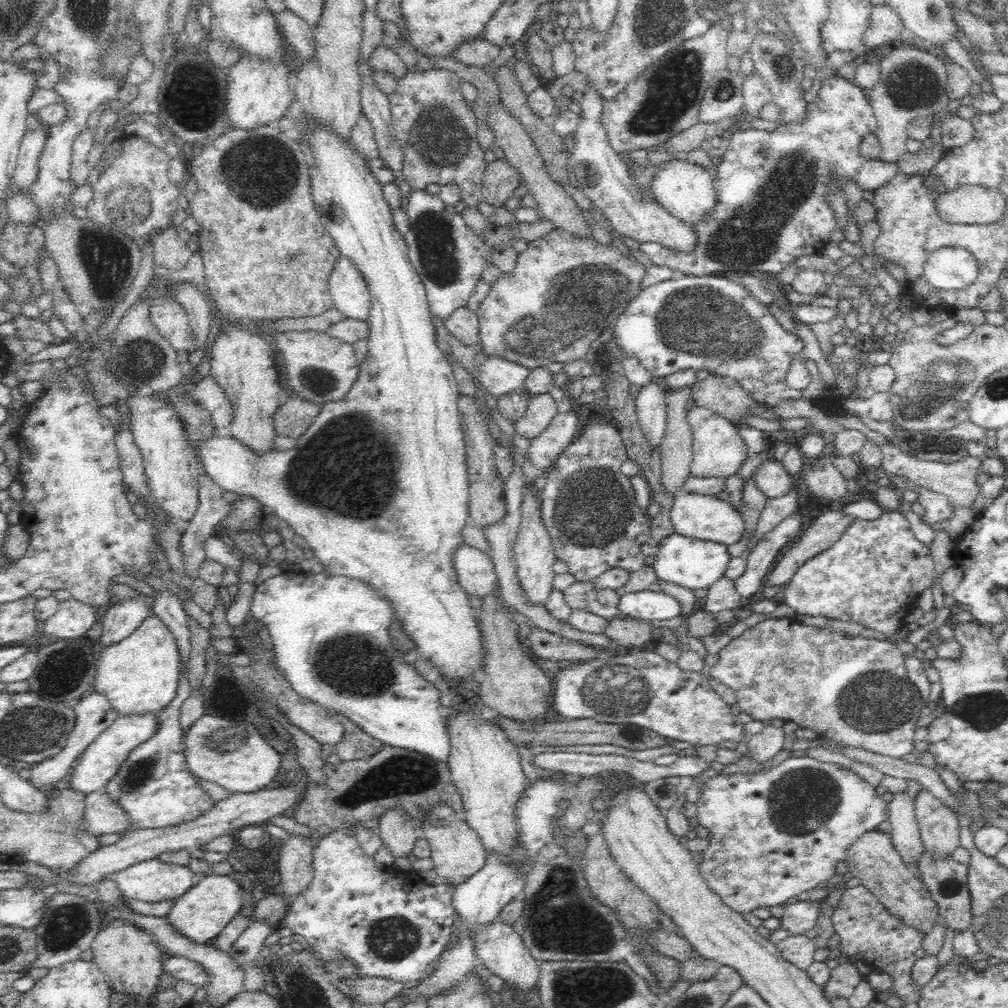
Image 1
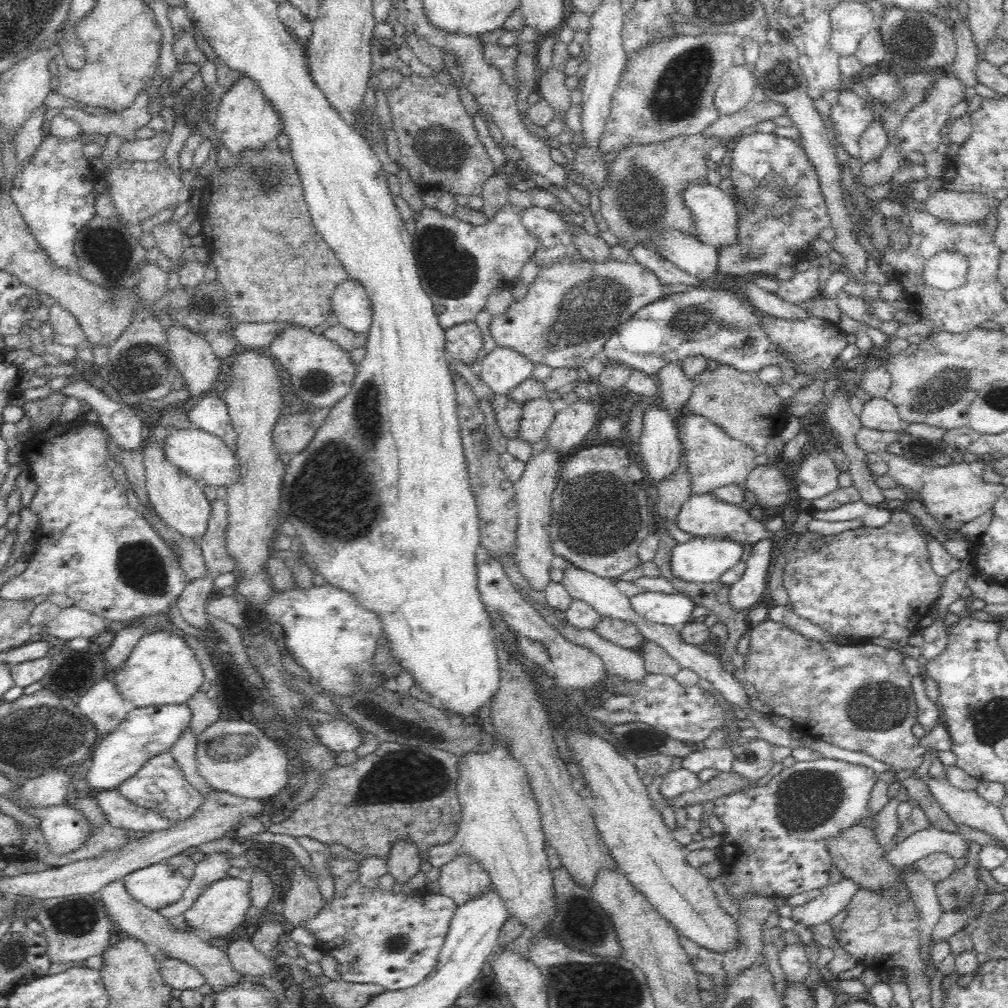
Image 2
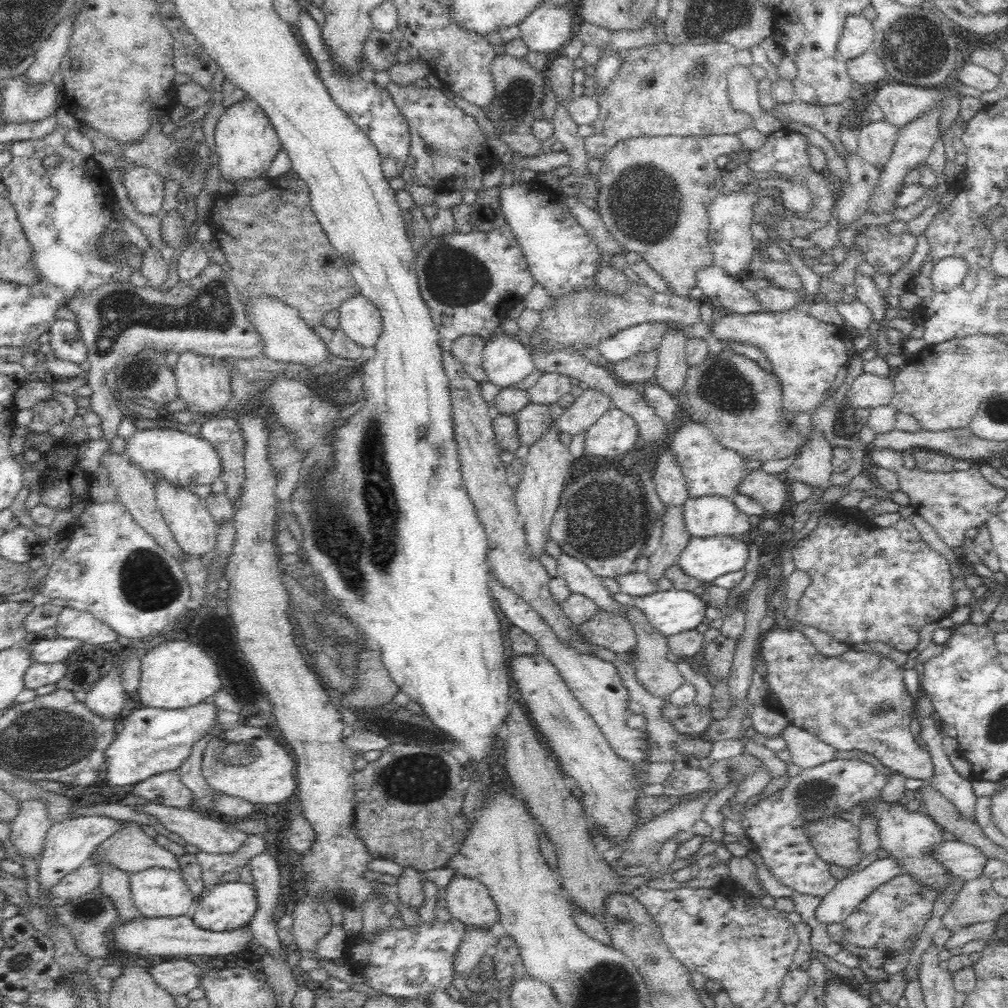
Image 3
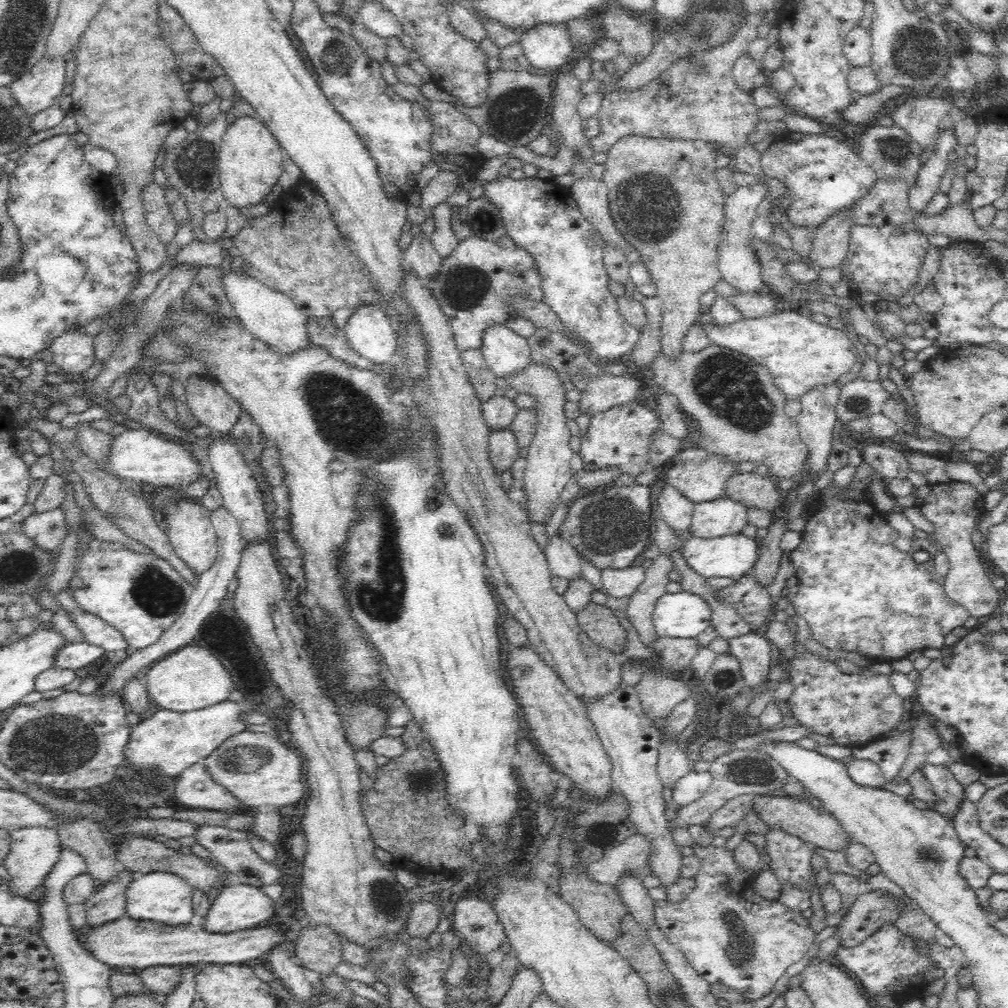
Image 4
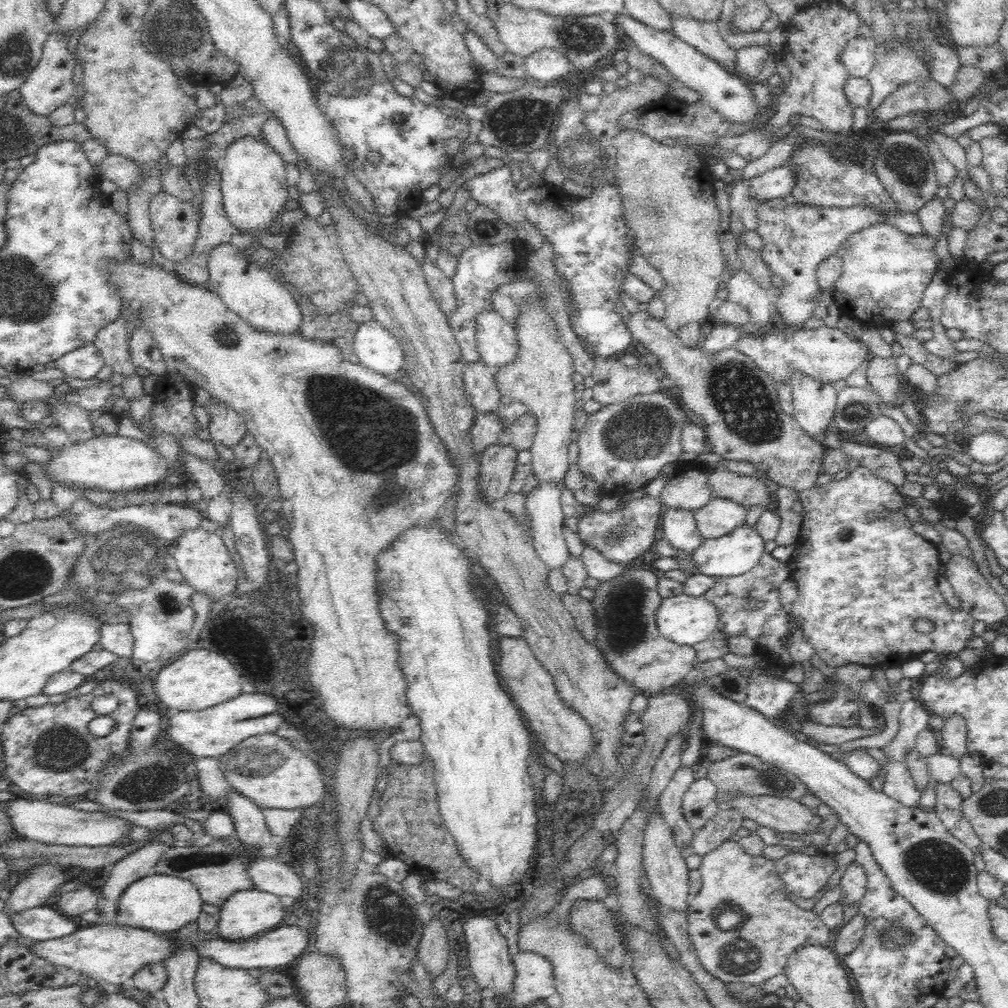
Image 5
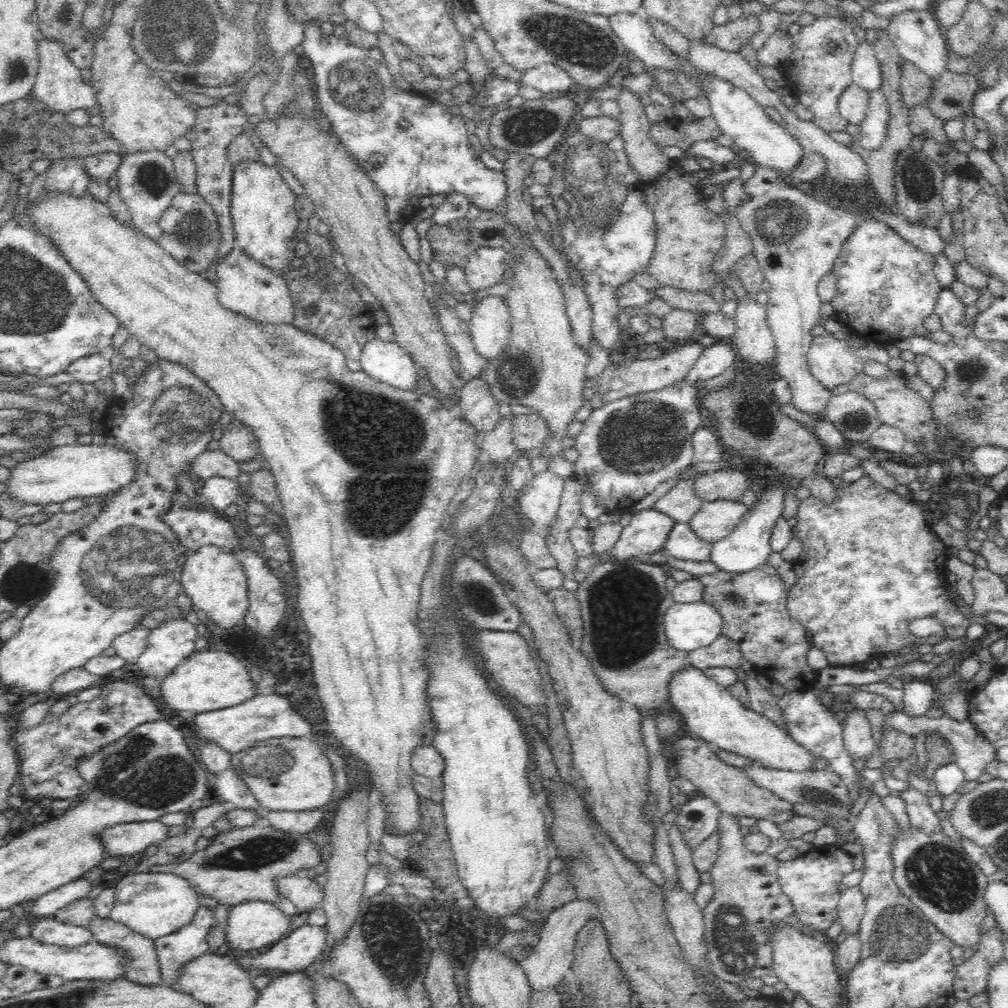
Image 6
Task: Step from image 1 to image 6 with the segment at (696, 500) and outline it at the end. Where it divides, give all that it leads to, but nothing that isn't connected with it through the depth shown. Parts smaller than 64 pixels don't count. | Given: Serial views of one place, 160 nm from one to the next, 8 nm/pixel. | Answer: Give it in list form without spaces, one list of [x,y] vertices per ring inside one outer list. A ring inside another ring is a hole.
[[[722,499],[716,502],[702,502],[700,510],[688,523],[698,535],[698,539],[715,545],[734,530],[746,511],[747,506],[740,501]]]

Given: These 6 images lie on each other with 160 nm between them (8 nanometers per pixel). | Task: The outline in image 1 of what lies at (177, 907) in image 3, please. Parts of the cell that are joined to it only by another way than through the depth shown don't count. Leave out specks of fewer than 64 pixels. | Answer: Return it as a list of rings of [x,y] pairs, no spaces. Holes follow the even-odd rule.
[[[159,858],[139,862],[114,875],[126,899],[149,903],[181,897],[194,885],[194,877],[188,867],[166,864]]]

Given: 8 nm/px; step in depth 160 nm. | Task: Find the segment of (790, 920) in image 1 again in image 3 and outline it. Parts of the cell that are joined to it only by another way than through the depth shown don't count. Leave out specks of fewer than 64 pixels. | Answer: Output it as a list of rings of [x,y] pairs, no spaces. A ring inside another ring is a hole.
[[[950,840],[938,845],[933,850],[933,857],[937,858],[954,877],[960,877],[964,882],[979,879],[989,859],[975,846]],[[892,857],[876,859],[862,870],[849,872],[844,879],[837,881],[835,889],[826,898],[823,898],[816,918],[825,926],[842,922],[851,912],[856,911],[856,908],[866,900],[875,888],[878,888],[881,884],[890,882],[890,880],[900,875],[902,875],[902,871],[900,871],[898,863]]]

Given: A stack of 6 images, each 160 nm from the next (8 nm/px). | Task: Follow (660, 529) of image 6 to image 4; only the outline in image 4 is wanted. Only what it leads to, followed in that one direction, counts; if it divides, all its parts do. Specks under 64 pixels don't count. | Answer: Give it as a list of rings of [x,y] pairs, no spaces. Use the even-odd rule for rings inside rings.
[[[612,483],[575,500],[558,531],[596,568],[630,567],[636,556],[652,544],[653,503],[650,486],[635,483],[630,487],[617,487]]]

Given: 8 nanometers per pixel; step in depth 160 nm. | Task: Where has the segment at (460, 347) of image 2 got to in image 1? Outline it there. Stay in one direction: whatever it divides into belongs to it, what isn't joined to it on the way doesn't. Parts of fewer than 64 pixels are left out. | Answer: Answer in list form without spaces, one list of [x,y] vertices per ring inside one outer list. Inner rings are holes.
[[[462,307],[455,310],[448,320],[445,320],[446,331],[452,339],[464,346],[476,347],[479,344],[479,316]]]

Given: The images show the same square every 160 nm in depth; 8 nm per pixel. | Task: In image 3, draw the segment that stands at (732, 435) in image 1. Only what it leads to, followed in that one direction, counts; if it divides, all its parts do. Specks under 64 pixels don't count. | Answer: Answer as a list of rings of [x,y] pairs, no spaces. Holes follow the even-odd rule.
[[[683,420],[678,432],[673,432],[668,448],[682,471],[682,477],[690,498],[731,497],[735,494],[736,486],[746,476],[745,459],[739,452],[728,450],[716,442],[714,435],[702,424],[691,420]]]

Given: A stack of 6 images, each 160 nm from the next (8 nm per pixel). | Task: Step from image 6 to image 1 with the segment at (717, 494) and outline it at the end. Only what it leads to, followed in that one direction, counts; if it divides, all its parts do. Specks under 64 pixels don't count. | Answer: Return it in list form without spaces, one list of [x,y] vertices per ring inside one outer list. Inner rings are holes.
[[[764,460],[752,475],[754,485],[767,499],[780,498],[790,490],[790,473],[781,461]]]

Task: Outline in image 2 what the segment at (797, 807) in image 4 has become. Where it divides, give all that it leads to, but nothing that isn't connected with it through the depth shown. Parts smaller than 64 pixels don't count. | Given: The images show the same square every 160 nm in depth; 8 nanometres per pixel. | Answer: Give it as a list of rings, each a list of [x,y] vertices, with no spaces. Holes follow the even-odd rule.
[[[856,824],[826,838],[826,851],[832,859],[833,866],[840,870],[845,878],[851,878],[859,884],[862,889],[886,890],[898,882],[900,872],[886,863],[885,850],[878,845],[875,832],[869,827]]]

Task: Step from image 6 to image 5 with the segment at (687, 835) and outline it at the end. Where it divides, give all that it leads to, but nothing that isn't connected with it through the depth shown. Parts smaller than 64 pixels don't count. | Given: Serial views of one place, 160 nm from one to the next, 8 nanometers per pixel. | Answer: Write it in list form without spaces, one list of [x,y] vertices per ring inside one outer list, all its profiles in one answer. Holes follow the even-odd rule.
[[[708,778],[695,780],[686,791],[682,801],[683,815],[692,831],[698,832],[721,810],[717,801],[717,786]]]

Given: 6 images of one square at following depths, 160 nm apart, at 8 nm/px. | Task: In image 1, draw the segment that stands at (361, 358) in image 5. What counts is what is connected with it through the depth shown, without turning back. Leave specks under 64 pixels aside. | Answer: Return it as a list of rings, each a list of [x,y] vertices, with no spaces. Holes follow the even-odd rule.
[[[340,257],[329,280],[329,293],[334,308],[342,319],[366,321],[371,300],[360,270],[353,262]]]

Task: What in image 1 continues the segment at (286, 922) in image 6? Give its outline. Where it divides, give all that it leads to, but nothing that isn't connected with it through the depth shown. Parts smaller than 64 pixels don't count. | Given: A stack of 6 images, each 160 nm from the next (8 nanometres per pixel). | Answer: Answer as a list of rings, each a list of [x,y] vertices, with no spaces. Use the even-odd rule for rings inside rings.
[[[208,874],[194,883],[181,897],[175,899],[176,904],[168,914],[171,922],[192,942],[211,944],[213,940],[240,914],[244,899],[240,884],[231,875]]]

